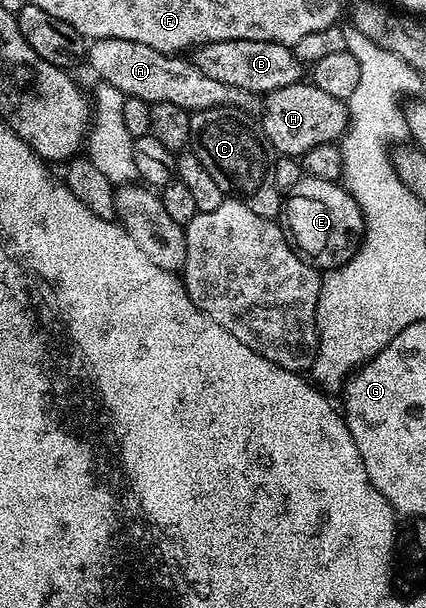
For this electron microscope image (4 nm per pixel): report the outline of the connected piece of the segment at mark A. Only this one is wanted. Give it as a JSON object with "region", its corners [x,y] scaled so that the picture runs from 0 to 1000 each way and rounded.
{"region":[[[293,63],[225,66],[207,77],[200,94],[230,130],[275,143],[296,160],[319,158],[352,173],[406,168],[406,174],[425,174],[446,186],[484,178],[559,178],[563,184],[582,188],[610,183],[613,164],[601,153],[509,135],[509,128],[491,128],[491,122],[472,117],[446,97],[430,97],[439,95],[371,86],[359,82],[359,76]]]}

